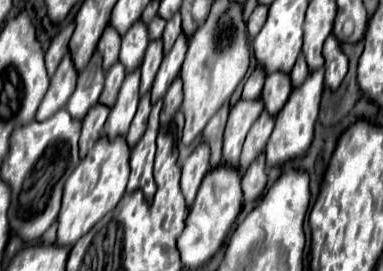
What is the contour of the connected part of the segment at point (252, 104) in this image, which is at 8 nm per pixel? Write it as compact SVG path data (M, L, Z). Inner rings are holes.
M239 100L229 114L229 122L225 128L225 142L223 142L223 164L237 168L241 146L245 142L247 132L251 130L253 122L263 112L261 100Z

